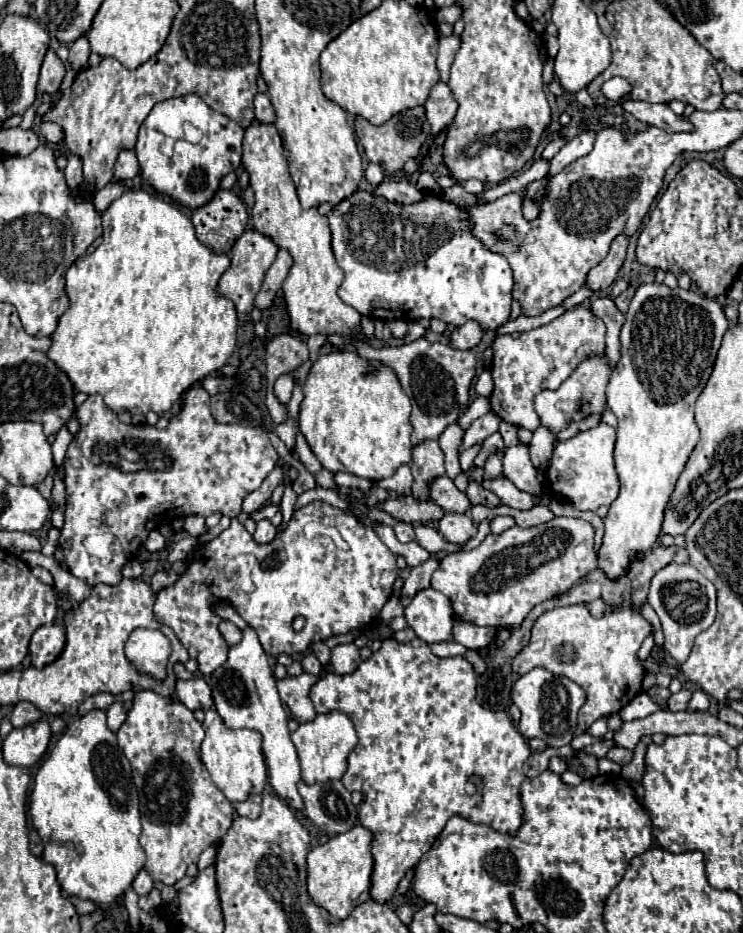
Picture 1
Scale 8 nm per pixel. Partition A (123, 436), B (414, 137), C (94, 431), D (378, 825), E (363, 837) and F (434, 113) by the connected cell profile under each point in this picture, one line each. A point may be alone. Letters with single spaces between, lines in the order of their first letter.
A C
B
D
E
F

